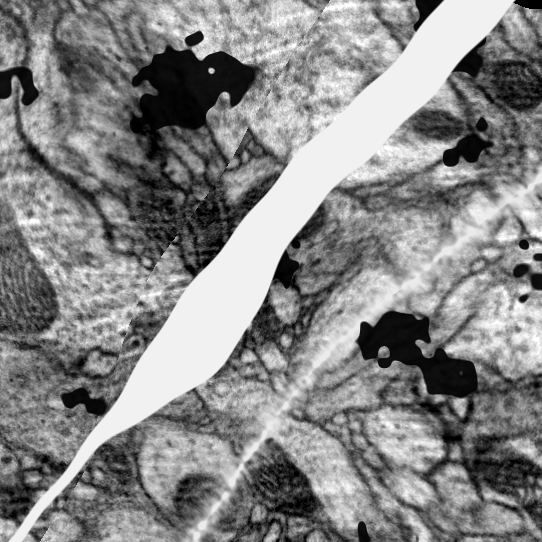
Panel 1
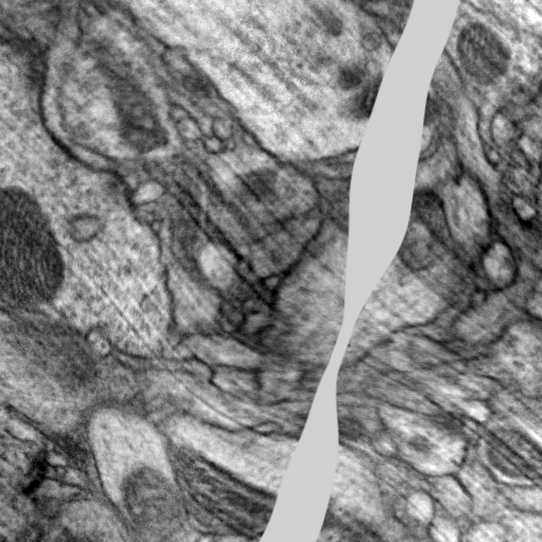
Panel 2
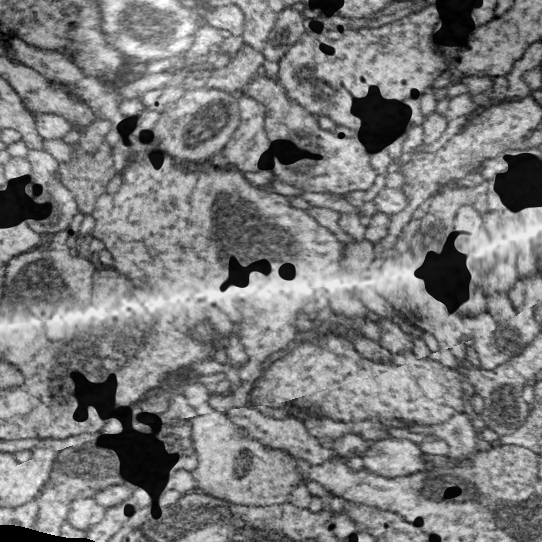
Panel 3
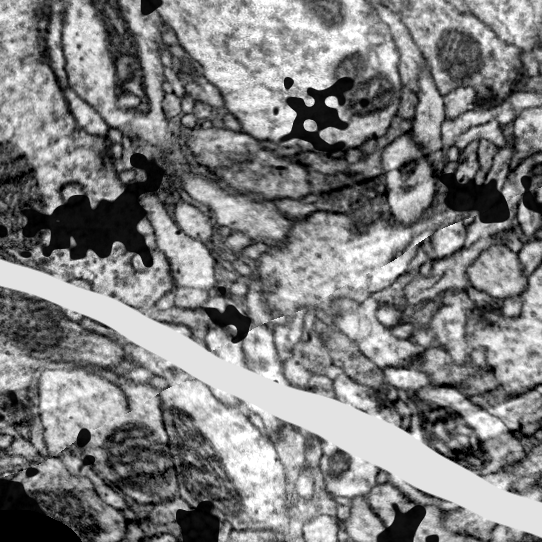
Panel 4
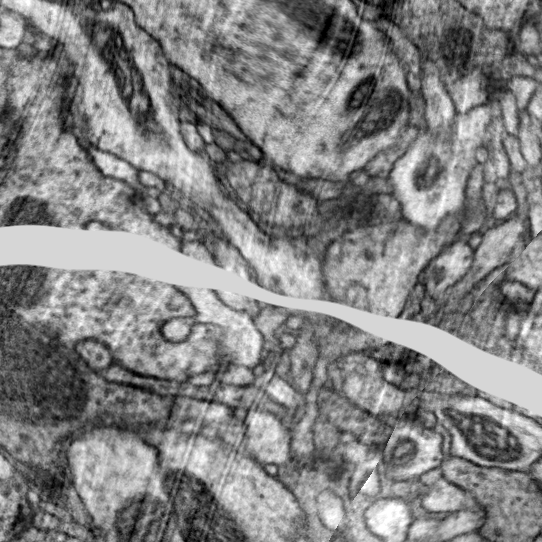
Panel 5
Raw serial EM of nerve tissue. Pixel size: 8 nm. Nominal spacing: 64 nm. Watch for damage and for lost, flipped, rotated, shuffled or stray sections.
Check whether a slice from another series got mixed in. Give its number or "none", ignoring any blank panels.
3

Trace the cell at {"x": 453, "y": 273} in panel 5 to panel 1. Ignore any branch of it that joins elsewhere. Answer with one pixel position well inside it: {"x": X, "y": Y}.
{"x": 511, "y": 232}

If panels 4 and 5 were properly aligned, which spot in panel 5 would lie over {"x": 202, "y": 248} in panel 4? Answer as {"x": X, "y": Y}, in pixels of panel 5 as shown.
{"x": 249, "y": 324}

